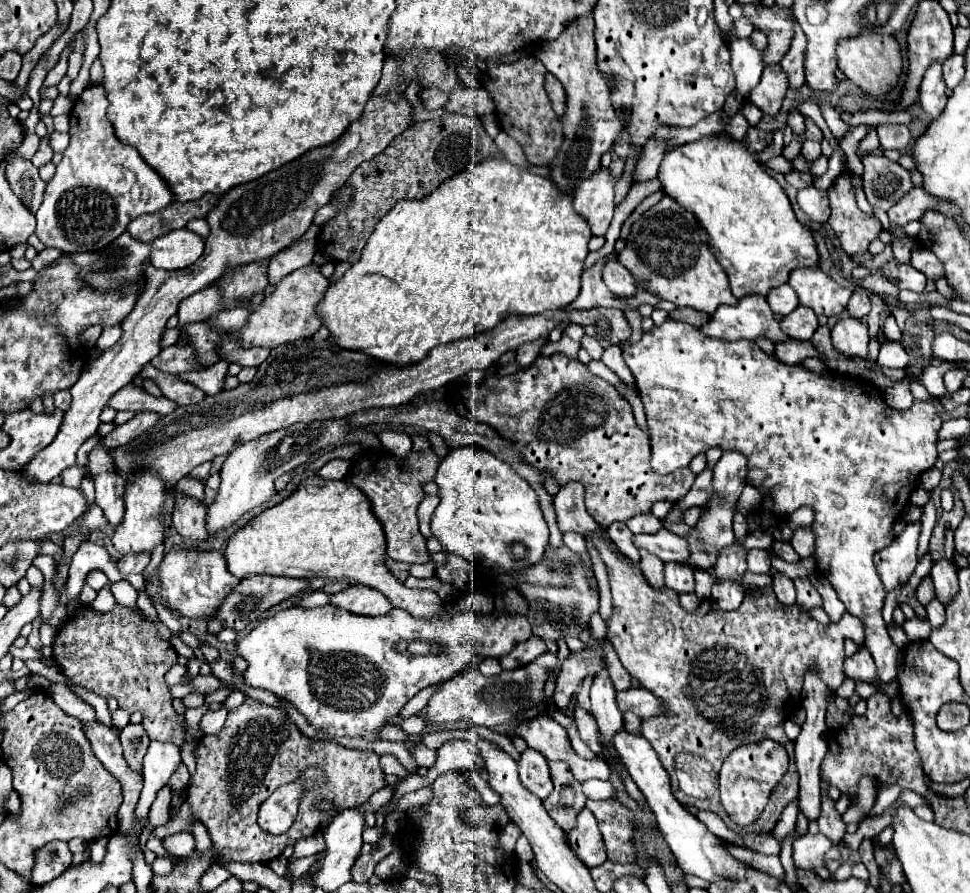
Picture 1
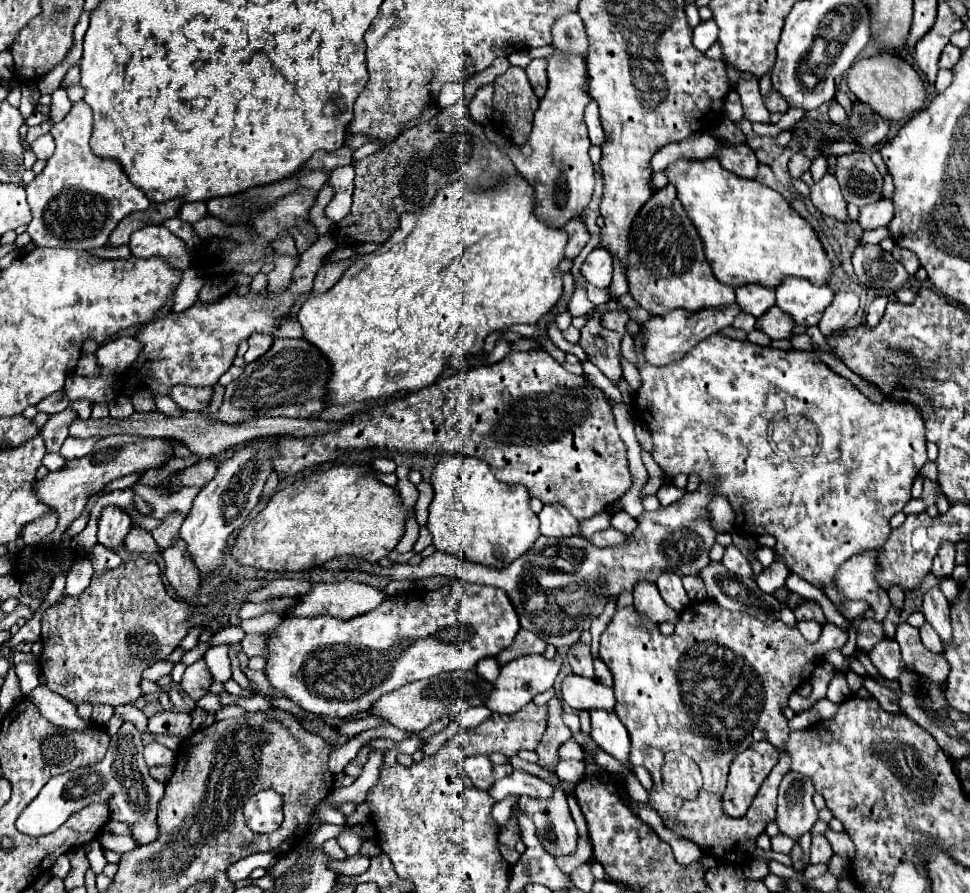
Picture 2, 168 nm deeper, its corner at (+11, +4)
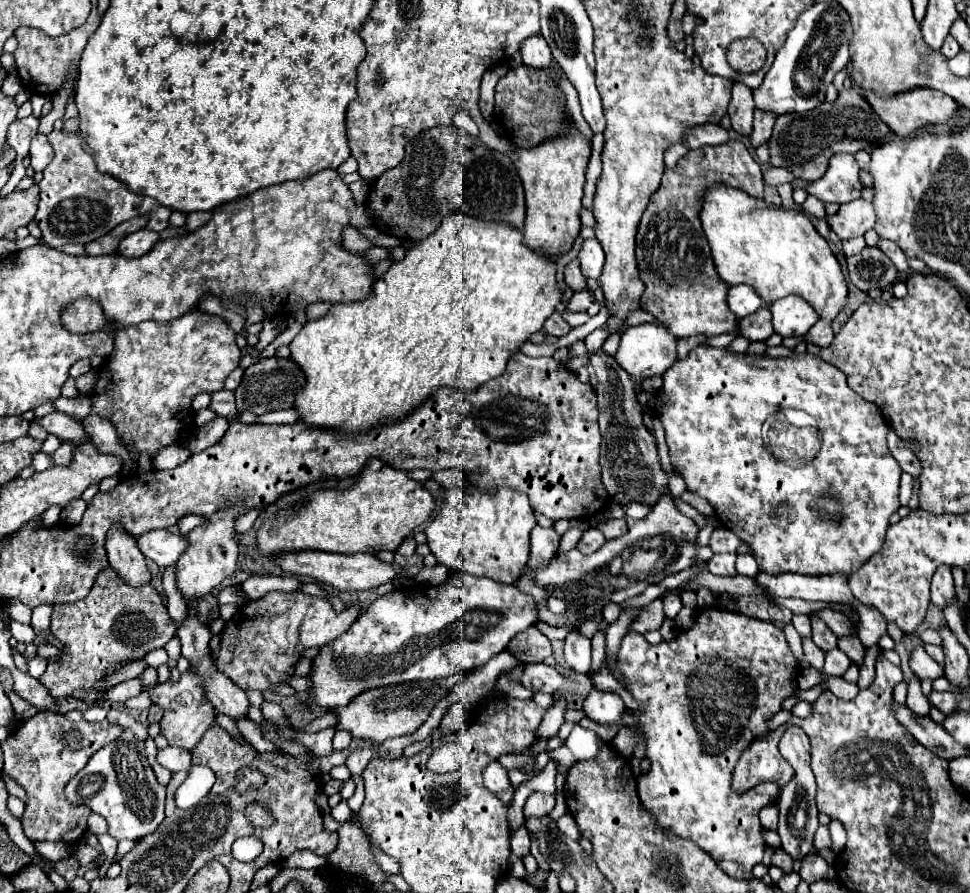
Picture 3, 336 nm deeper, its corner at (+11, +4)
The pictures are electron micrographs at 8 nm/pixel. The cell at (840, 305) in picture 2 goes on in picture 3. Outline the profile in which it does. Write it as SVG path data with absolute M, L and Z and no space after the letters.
M820 319L820 321L808 331L808 335L804 337L806 343L814 343L814 345L818 345L818 347L828 347L828 345L832 343L832 339L834 339L832 325L830 325L828 321L822 321L822 319Z

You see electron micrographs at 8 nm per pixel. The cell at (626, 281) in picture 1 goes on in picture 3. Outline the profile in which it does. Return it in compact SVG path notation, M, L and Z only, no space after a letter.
M586 239L580 247L578 261L580 261L580 269L582 269L584 277L598 279L600 273L602 273L602 267L604 267L602 245L596 239Z

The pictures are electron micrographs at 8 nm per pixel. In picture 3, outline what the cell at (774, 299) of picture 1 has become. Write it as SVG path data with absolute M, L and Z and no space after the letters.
M734 285L728 289L728 297L726 297L728 307L732 309L732 313L736 313L738 319L758 311L762 307L760 297L756 295L756 291L748 285Z

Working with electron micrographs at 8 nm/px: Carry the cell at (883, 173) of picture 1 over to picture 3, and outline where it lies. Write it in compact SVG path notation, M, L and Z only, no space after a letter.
M852 155L830 157L824 177L810 183L806 187L806 193L824 203L826 201L832 201L832 203L854 201L860 197L860 191L862 191L858 173L860 173L860 167Z

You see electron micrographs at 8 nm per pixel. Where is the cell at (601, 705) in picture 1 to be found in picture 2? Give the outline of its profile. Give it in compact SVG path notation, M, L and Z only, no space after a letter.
M576 643L568 649L566 653L566 661L572 667L572 671L576 671L576 675L580 677L596 677L594 675L594 661L590 655L590 647L584 643Z

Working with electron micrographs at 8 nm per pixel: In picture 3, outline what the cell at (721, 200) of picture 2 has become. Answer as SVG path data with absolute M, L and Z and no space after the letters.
M714 185L708 189L704 197L700 219L702 219L704 233L708 237L710 249L712 249L716 271L722 277L722 281L726 281L728 285L740 285L740 283L750 285L760 295L764 305L770 305L770 301L782 299L786 295L804 297L804 301L808 301L812 309L816 309L818 317L826 321L834 321L838 313L844 311L848 289L846 289L846 281L844 281L840 263L836 261L828 243L820 237L820 233L814 229L814 225L808 221L804 213L788 211L782 207L778 209L776 205L770 205L766 201L748 197L740 189L732 189L726 185Z

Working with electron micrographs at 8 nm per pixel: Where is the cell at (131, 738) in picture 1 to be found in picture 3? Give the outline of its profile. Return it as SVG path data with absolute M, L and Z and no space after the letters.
M124 729L118 741L112 741L90 757L86 767L66 785L66 797L70 803L88 805L94 813L102 815L108 823L108 833L116 841L142 839L164 821L166 787L156 781L144 753L144 741L138 741L130 729Z

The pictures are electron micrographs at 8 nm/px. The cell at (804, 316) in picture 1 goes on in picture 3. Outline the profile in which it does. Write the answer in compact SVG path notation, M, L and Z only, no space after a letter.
M760 307L756 313L742 317L738 321L740 335L746 337L748 341L766 341L774 329L772 329L772 315L768 307Z

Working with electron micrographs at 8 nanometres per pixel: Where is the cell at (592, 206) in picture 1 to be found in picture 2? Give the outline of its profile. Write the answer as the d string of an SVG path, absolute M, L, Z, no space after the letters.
M582 217L570 219L564 227L566 227L568 235L570 235L568 245L566 245L566 257L574 259L584 249L584 245L590 241L590 233L588 233L588 227L586 227L586 223L584 223Z

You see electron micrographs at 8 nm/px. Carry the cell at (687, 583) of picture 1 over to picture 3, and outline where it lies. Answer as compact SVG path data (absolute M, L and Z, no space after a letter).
M664 591L662 595L664 595L664 601L662 601L662 603L664 603L664 613L666 613L666 617L668 617L668 619L676 619L678 611L682 609L680 597L674 595L672 591Z

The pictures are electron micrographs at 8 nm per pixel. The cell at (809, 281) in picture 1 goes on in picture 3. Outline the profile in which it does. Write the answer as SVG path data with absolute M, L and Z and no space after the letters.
M784 297L770 305L774 333L782 337L804 337L818 321L816 311L800 297Z

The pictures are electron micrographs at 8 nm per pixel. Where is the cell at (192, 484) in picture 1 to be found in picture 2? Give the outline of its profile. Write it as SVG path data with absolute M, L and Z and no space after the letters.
M170 513L166 519L162 519L162 523L154 531L150 531L160 549L166 549L166 547L170 547L174 543L182 521L184 521L182 513Z

